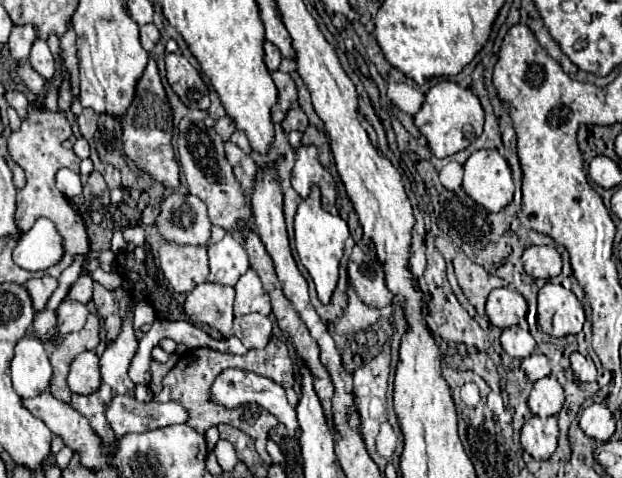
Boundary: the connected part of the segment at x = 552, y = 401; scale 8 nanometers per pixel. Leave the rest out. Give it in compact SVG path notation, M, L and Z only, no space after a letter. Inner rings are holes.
M548 375L534 383L532 393L528 397L528 407L534 415L546 419L550 415L556 415L564 405L564 391L562 385L556 381L554 375Z

